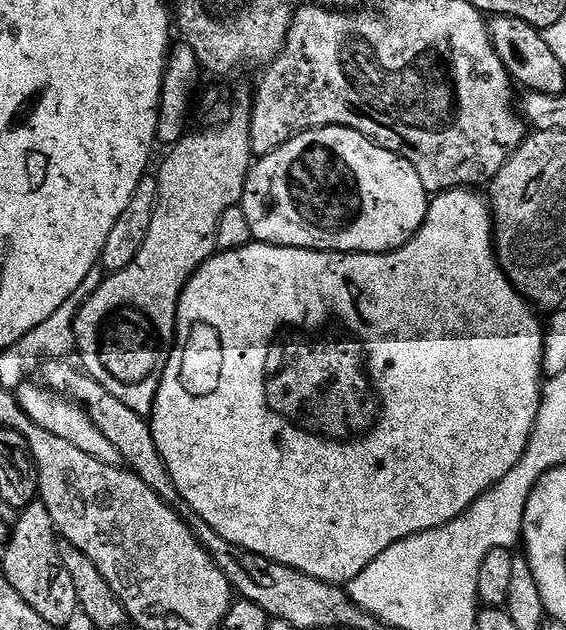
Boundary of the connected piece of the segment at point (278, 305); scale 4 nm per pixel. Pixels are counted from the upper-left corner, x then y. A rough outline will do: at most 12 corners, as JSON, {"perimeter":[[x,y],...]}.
{"perimeter":[[490,204],[252,241],[150,436],[240,549],[348,585],[526,451]]}

